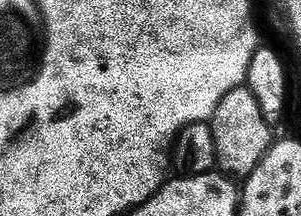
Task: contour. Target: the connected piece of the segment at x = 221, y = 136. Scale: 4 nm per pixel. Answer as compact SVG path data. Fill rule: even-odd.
M240 86L225 94L209 121L213 130L213 142L217 146L216 165L228 177L246 178L265 158L272 146L273 125L261 114L261 105L257 98L245 86Z

